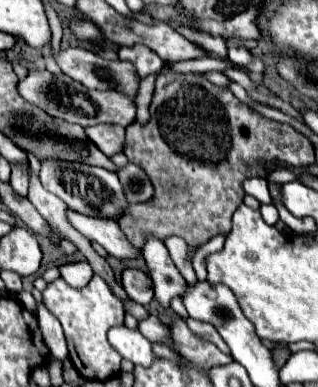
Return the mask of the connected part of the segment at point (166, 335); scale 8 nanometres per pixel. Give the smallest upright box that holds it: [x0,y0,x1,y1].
[138,316,174,346]

